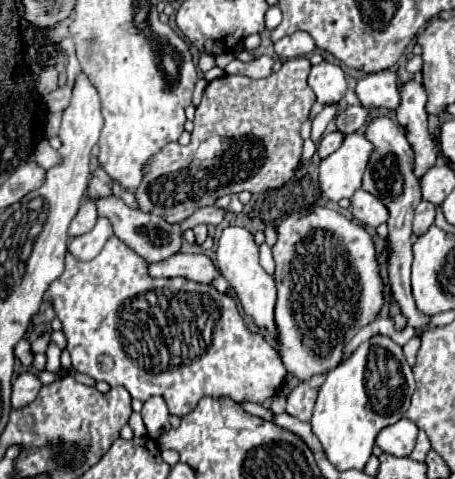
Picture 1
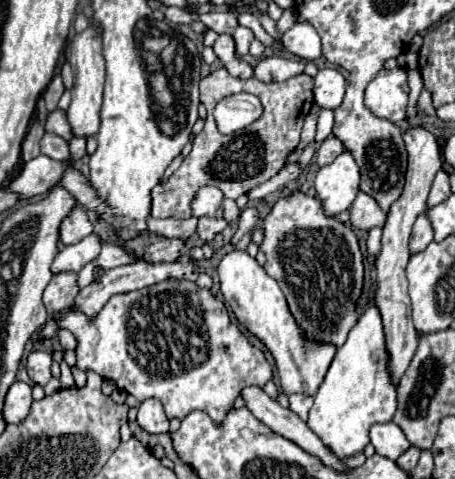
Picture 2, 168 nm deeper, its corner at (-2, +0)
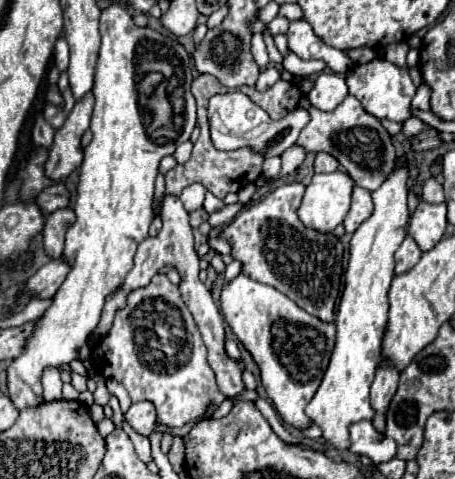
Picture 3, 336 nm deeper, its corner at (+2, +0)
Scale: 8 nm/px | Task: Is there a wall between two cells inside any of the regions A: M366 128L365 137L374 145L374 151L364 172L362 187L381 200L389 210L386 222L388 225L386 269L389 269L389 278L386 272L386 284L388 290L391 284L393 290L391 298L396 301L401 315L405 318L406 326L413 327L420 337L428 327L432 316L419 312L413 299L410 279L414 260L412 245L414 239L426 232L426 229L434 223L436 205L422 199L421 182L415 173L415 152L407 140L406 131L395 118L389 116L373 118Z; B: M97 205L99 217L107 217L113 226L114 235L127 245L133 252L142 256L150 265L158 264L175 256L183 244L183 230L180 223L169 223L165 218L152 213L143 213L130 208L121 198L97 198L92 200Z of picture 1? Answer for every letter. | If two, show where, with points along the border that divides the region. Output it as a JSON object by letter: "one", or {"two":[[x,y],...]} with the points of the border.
{"A":{"two":[[422,199],[413,210],[411,228],[415,237]]},"B":"one"}

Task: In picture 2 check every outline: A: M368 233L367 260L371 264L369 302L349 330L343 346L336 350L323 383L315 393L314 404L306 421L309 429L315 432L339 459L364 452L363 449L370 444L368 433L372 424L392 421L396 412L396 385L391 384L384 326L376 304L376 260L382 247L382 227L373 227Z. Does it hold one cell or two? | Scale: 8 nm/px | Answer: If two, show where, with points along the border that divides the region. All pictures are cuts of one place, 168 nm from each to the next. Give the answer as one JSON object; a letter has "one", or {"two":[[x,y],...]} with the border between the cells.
{"A":"one"}

